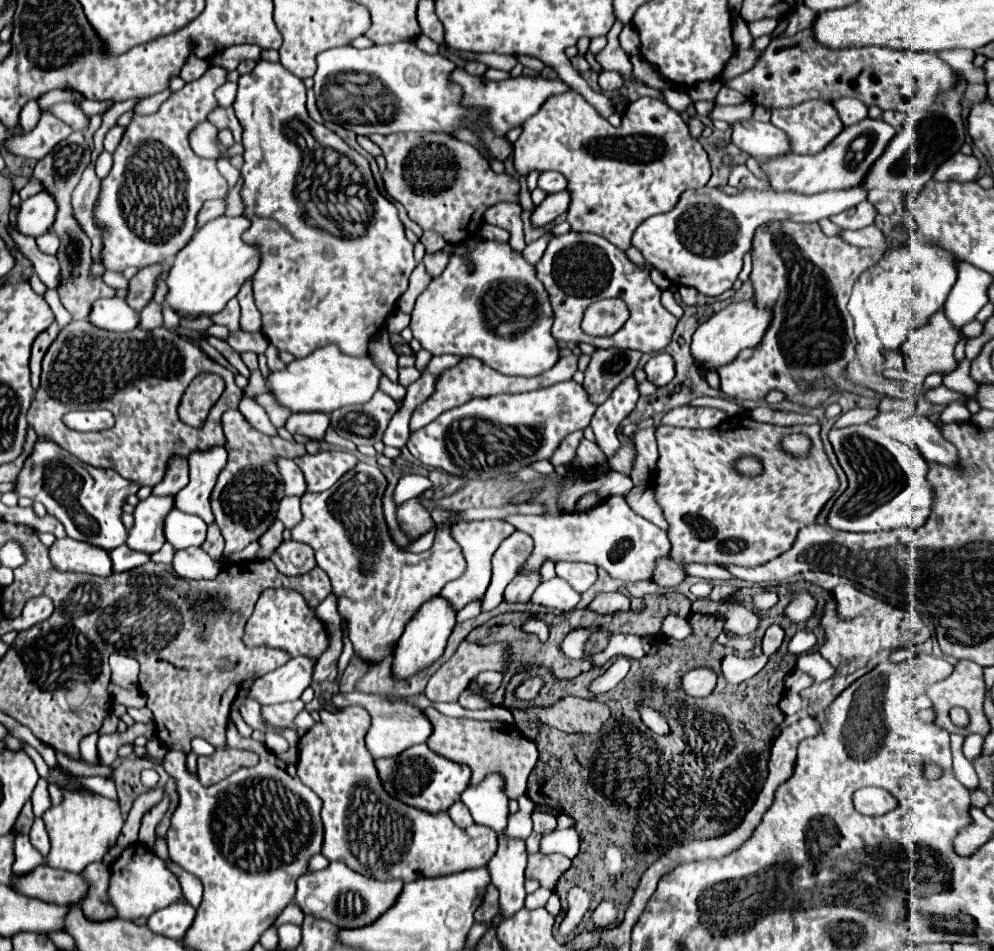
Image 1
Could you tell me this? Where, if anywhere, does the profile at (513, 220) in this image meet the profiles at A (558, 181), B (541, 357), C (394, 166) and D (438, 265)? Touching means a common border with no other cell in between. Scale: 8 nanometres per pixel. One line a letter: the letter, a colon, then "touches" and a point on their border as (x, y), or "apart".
A: apart
B: touches (513, 248)
C: touches (496, 203)
D: apart

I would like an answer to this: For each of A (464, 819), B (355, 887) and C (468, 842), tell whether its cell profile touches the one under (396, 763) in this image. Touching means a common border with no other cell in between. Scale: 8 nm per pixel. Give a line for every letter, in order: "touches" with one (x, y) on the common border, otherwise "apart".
A: touches (453, 803)
B: apart
C: touches (400, 799)

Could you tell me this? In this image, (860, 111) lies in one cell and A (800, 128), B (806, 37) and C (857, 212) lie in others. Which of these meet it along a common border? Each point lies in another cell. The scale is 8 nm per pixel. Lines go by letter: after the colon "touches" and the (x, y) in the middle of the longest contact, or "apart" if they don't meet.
A: touches (837, 114)
B: touches (851, 97)
C: apart

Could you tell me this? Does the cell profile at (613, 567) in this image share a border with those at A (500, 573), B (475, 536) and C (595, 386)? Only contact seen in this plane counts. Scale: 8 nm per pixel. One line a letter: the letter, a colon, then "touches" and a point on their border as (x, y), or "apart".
A: touches (532, 549)
B: touches (511, 523)
C: apart

